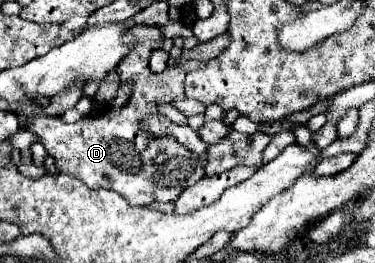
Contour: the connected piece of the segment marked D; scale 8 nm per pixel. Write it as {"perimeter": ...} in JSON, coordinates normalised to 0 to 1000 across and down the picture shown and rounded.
{"perimeter":[[[357,99],[363,175],[315,243],[320,304],[352,304],[347,388],[325,418],[272,418],[235,433],[197,471],[176,471],[160,441],[117,433],[112,403],[59,395],[43,426],[53,487],[101,517],[123,555],[128,593],[144,601],[155,654],[187,662],[224,684],[240,715],[283,715],[315,730],[347,776],[395,783],[405,768],[464,768],[501,707],[544,677],[539,608],[448,517],[405,517],[373,487],[373,449],[384,433],[419,426],[427,392],[456,395],[459,373],[491,365],[491,289],[480,251],[443,259],[411,281],[395,259],[395,228],[411,183],[427,175],[427,106],[416,99]]]}

